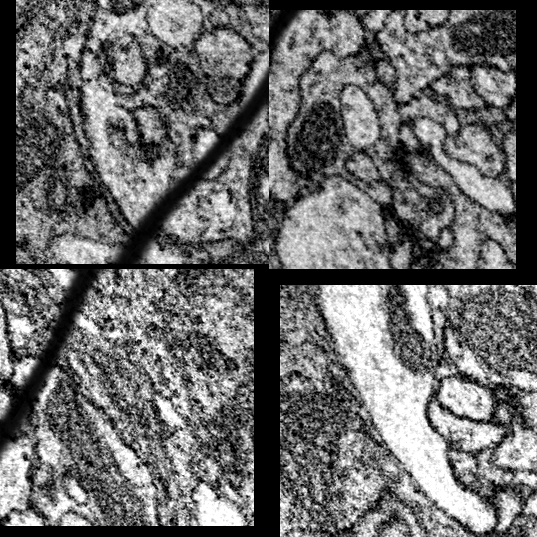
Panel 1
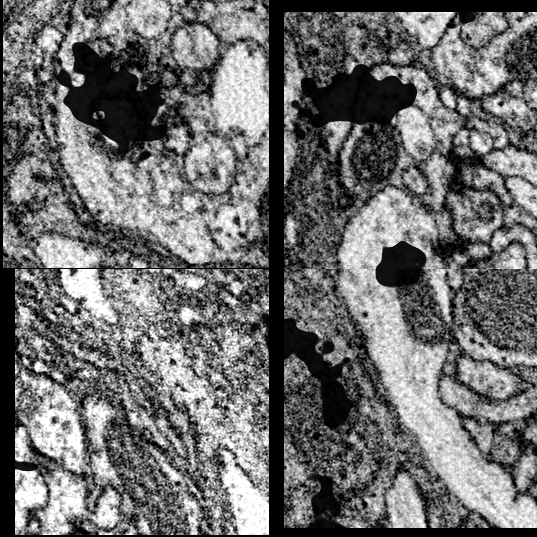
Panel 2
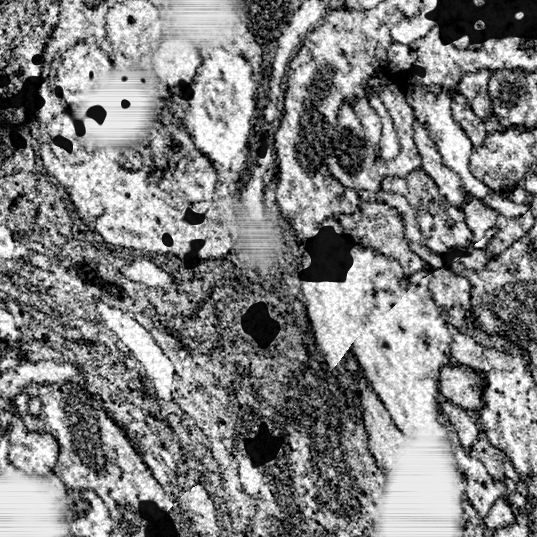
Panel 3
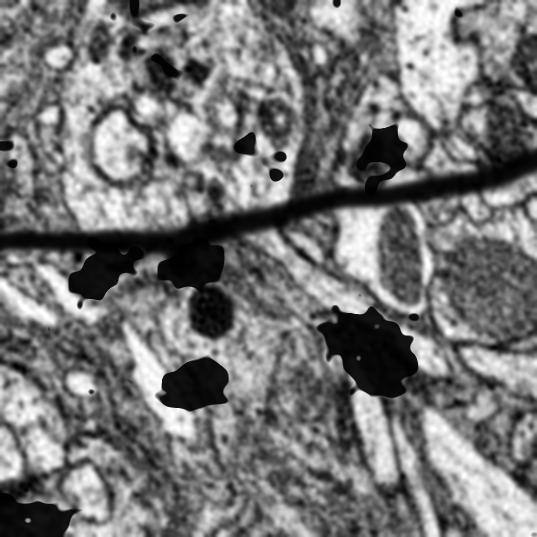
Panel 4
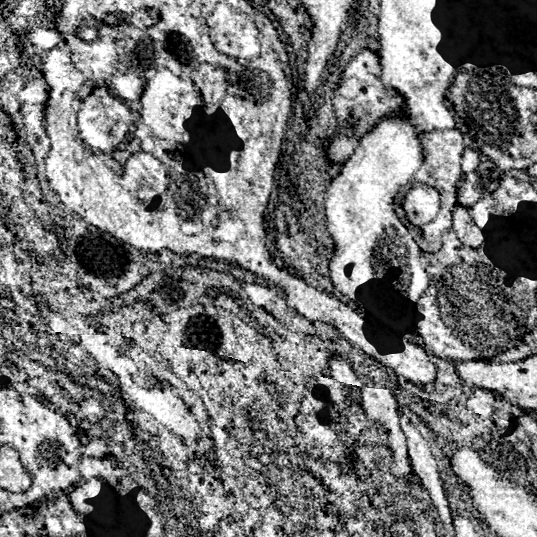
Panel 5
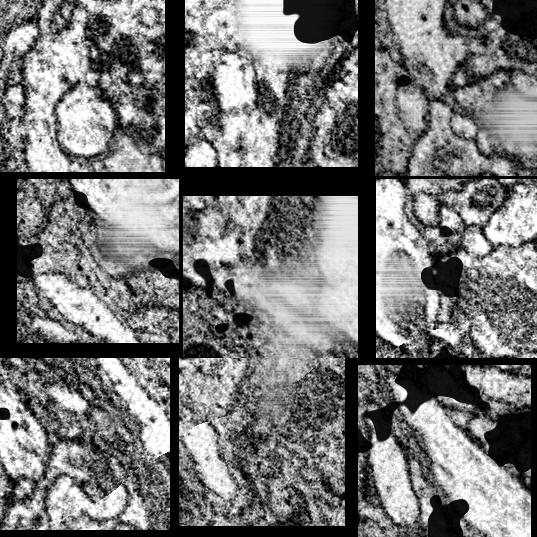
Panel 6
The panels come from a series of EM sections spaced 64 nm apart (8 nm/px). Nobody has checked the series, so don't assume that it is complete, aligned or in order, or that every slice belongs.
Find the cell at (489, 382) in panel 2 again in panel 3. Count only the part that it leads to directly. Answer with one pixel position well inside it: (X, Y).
(462, 387)

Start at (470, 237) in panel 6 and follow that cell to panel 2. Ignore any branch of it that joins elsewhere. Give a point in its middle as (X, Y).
(477, 251)

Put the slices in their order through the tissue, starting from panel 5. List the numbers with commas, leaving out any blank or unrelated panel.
5, 4, 6, 2, 1, 3

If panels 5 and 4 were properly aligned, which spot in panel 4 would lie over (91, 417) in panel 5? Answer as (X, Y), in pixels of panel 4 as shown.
(75, 398)

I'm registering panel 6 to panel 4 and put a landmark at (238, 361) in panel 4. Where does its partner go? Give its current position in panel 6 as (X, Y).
(211, 379)

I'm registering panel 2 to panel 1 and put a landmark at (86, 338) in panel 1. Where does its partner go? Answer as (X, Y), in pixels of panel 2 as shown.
(137, 361)

